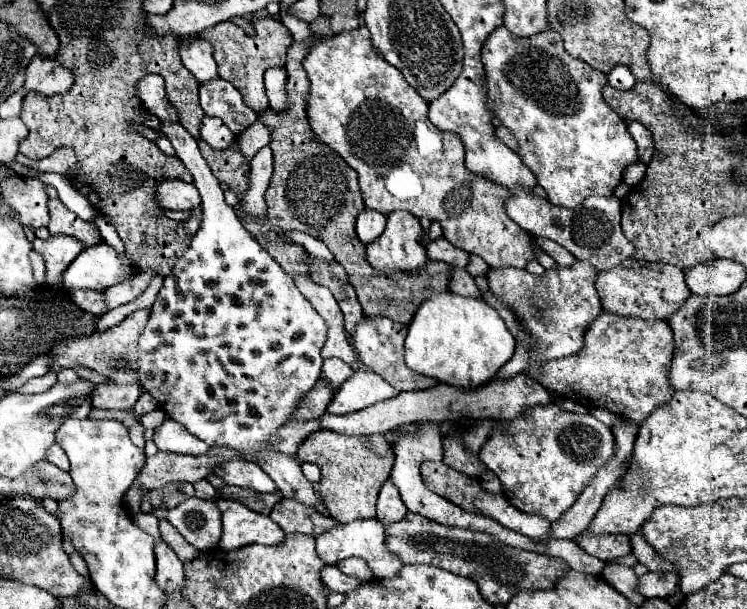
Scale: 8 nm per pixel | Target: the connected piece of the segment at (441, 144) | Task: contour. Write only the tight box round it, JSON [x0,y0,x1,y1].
[303,26,535,268]

